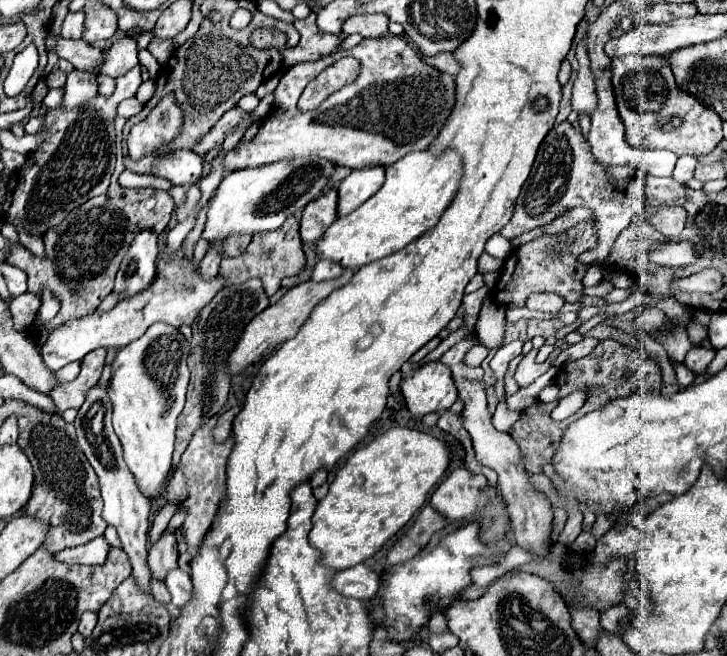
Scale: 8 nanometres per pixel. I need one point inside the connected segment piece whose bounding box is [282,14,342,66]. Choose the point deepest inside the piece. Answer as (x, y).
(314, 45)

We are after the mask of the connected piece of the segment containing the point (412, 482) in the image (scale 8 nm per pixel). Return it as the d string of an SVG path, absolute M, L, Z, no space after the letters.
M402 426L354 450L334 474L328 494L318 500L312 516L310 544L322 552L322 564L344 570L374 556L424 506L430 488L446 472L448 460L442 440Z

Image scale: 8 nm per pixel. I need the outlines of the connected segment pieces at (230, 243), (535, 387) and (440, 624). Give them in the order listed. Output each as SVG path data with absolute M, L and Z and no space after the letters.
M230 236L226 244L222 246L224 256L240 256L246 250L246 246L250 244L250 238L252 236Z
M550 368L546 374L542 374L538 380L534 380L530 386L519 388L514 396L508 396L508 398L506 398L508 410L524 410L528 404L532 404L534 400L538 400L538 392L540 392L544 386L548 386L548 384L554 380L556 374L558 374L558 368Z
M438 610L431 614L427 626L430 632L444 632L444 630L448 630L447 620Z

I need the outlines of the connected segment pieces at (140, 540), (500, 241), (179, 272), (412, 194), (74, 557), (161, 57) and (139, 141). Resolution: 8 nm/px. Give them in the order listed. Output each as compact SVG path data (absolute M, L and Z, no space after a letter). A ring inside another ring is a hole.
M94 386L90 392L88 392L88 398L86 402L82 404L82 408L78 410L78 416L76 416L76 432L78 432L78 444L82 448L82 452L86 454L88 462L92 464L92 468L96 470L98 478L100 478L100 490L102 490L102 500L104 500L104 520L112 526L116 526L118 530L118 536L120 536L120 542L122 542L122 548L124 552L128 554L128 560L132 564L132 578L136 580L140 592L144 594L150 594L150 580L152 580L152 572L148 568L148 562L146 562L146 556L148 556L148 528L150 528L150 500L138 490L136 486L136 480L132 476L132 472L128 470L128 466L124 464L124 458L122 458L122 446L120 446L120 440L112 428L112 422L110 422L110 416L112 416L112 406L110 406L110 400L106 396L106 388L100 388L100 386ZM94 402L102 402L102 406L106 408L106 416L104 416L104 432L102 432L102 440L98 444L92 444L88 442L86 438L86 432L82 428L82 418L84 414L88 412L88 408L94 404Z
M494 234L488 242L486 242L486 252L488 254L492 254L492 256L508 256L508 252L510 252L510 242L504 238L504 236L500 236L500 234Z
M168 248L162 250L162 256L158 260L158 272L160 276L156 278L154 284L150 284L146 290L140 294L118 302L112 310L98 314L96 310L90 316L78 318L78 320L68 320L66 324L60 324L52 328L44 340L44 344L38 348L44 366L52 372L60 370L62 366L82 360L88 352L96 348L122 348L124 344L130 344L132 340L140 338L152 324L156 322L166 322L174 328L180 328L182 324L192 324L198 312L224 288L224 280L220 276L214 276L212 280L200 280L194 262L184 262L182 260L182 248L178 250L176 258L170 260ZM164 266L172 266L166 270Z
M424 150L412 152L386 168L384 186L360 204L354 212L336 218L324 236L316 242L316 254L322 260L340 264L342 268L358 270L364 264L380 260L404 248L422 232L434 228L444 208L448 208L456 188L460 184L462 164L456 152L444 152L440 156Z
M98 536L96 540L90 540L88 544L66 548L62 552L56 552L54 558L62 564L104 564L108 556L110 544L104 536Z
M153 38L147 49L161 64L168 62L168 58L172 56L175 48L173 47L173 39L160 40Z
M166 96L158 106L150 112L150 116L136 124L128 134L128 154L132 160L140 160L142 156L152 154L152 150L160 148L160 144L172 140L176 132L180 132L182 112L176 102Z

